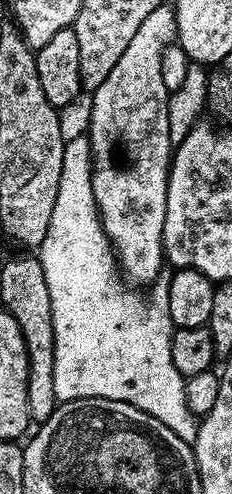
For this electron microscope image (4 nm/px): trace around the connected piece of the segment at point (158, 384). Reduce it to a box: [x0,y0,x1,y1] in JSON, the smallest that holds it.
[37,136,199,442]

